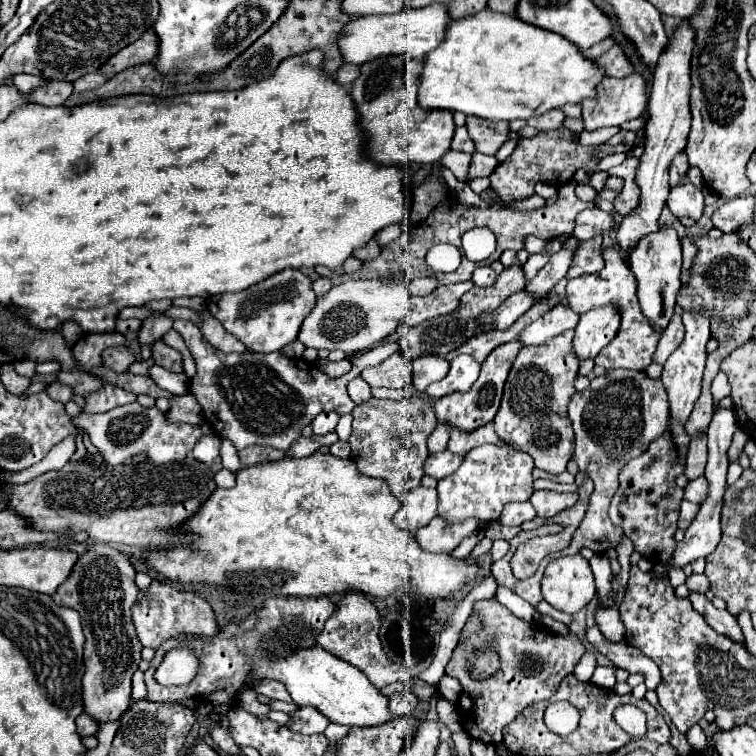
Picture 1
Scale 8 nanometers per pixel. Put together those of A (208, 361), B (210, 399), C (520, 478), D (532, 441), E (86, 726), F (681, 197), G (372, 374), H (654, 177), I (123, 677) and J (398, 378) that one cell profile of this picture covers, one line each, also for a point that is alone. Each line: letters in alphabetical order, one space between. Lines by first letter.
A B
C
D
E
F
G J
H
I

